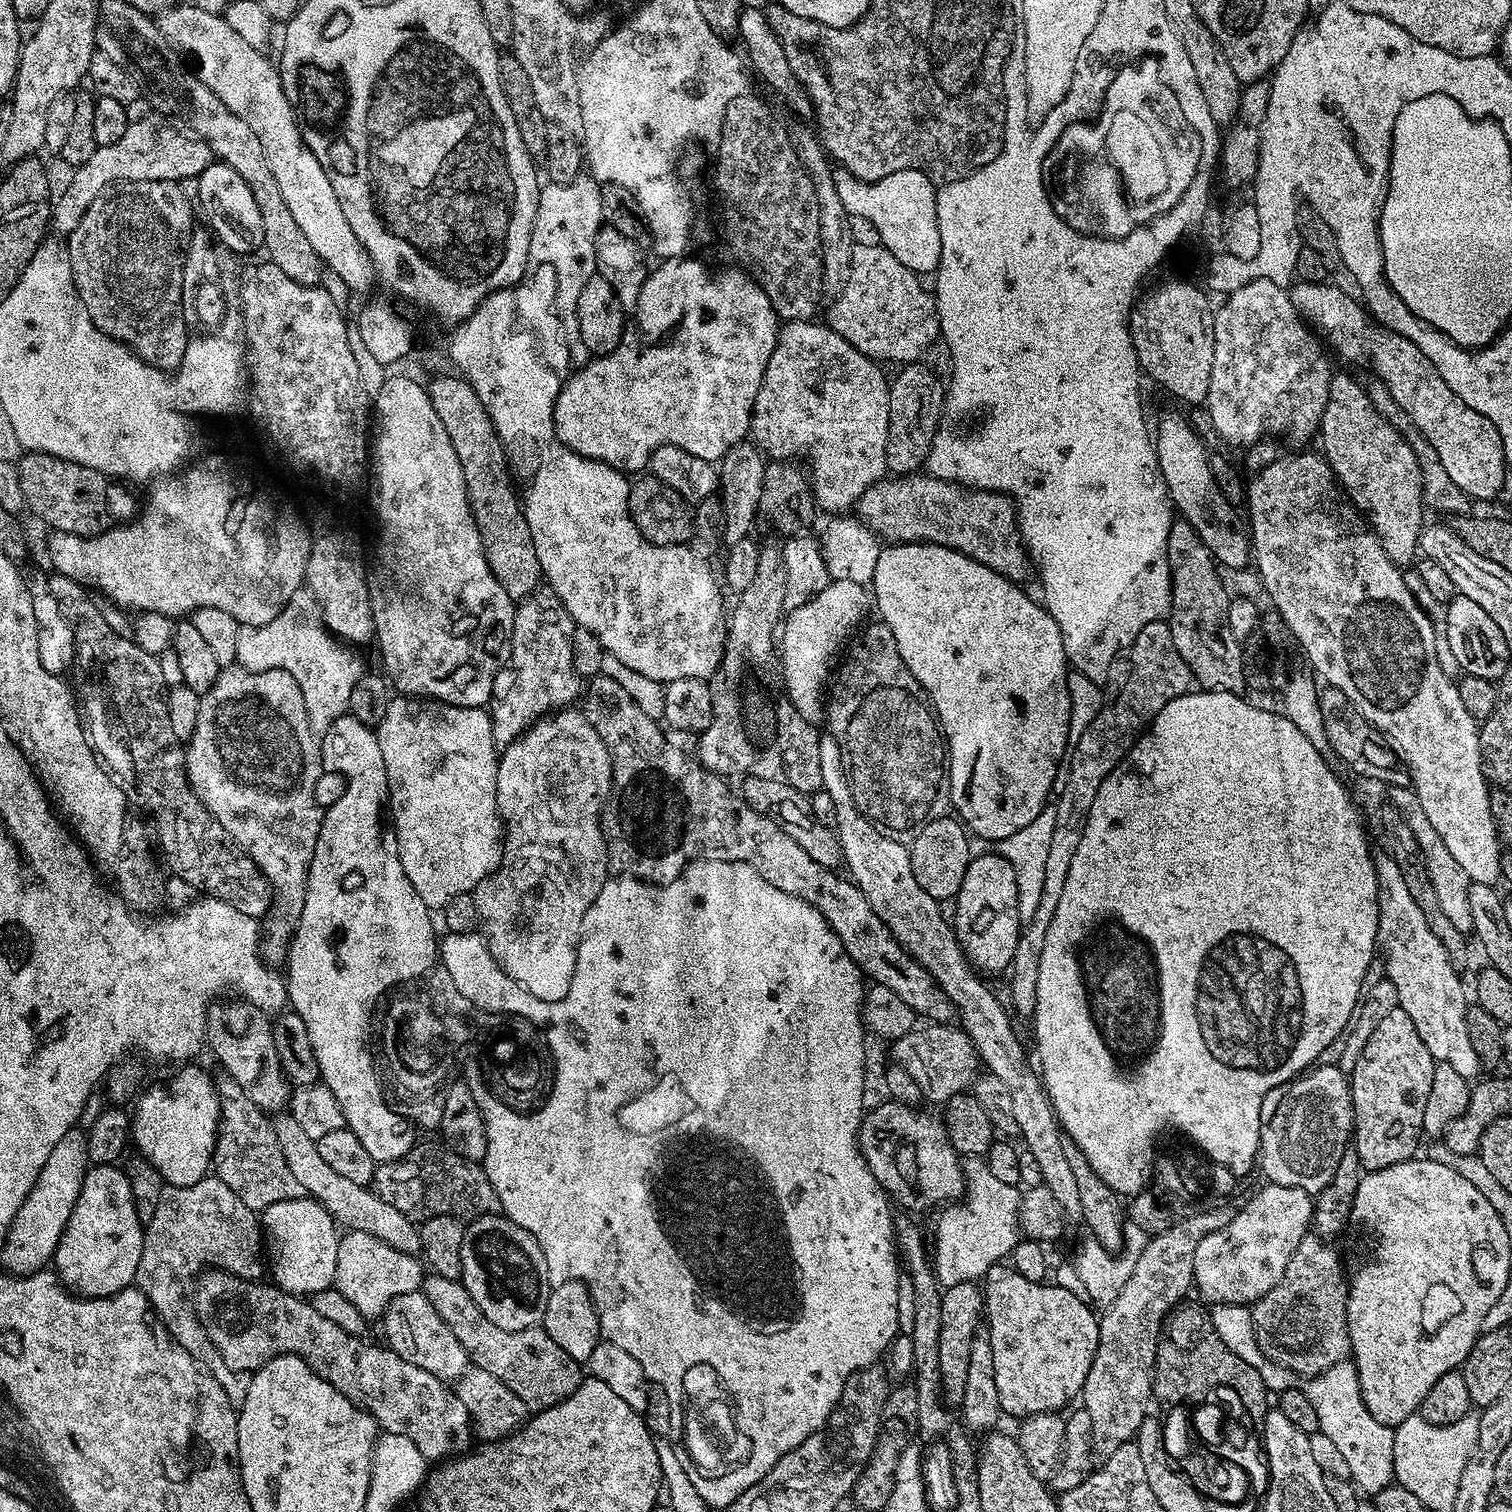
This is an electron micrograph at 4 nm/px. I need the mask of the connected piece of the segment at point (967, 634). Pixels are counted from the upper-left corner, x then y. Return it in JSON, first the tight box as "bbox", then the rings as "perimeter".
{"bbox":[870,544,1071,842],"perimeter":[[[888,544],[881,547],[870,585],[874,608],[880,611],[879,619],[886,626],[890,626],[890,634],[894,634],[894,642],[898,642],[898,654],[902,654],[902,662],[906,662],[910,674],[914,674],[914,678],[924,687],[924,693],[928,695],[932,711],[936,713],[943,731],[946,741],[948,788],[952,791],[951,807],[954,812],[956,808],[955,815],[973,837],[981,836],[989,842],[1010,838],[1010,834],[1022,830],[1022,826],[1030,826],[1030,822],[1038,818],[1038,814],[1053,795],[1055,775],[1069,751],[1067,734],[1070,733],[1071,704],[1070,694],[1067,693],[1067,676],[1070,665],[1062,642],[1062,630],[1058,630],[1058,622],[1054,622],[1043,603],[1039,599],[1031,600],[1020,588],[1023,587],[1017,581],[1008,580],[1002,574],[974,562],[974,558],[937,544]]]}

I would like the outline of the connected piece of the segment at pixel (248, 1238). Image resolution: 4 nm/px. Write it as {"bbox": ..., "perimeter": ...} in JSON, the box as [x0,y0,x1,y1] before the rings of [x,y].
{"bbox":[134,1178,266,1410],"perimeter":[[[205,1178],[194,1182],[194,1186],[165,1186],[162,1198],[158,1198],[154,1218],[146,1222],[142,1258],[138,1258],[134,1284],[146,1294],[152,1311],[169,1336],[182,1346],[182,1350],[189,1352],[197,1364],[211,1372],[218,1386],[226,1390],[226,1398],[230,1398],[232,1407],[239,1410],[242,1402],[246,1402],[246,1390],[252,1377],[247,1372],[235,1372],[226,1366],[190,1303],[194,1278],[205,1270],[229,1272],[243,1280],[259,1281],[263,1277],[260,1275],[266,1272],[262,1259],[261,1221],[257,1213],[252,1212],[250,1206],[246,1206],[246,1202],[242,1202],[242,1198],[221,1180]]]}

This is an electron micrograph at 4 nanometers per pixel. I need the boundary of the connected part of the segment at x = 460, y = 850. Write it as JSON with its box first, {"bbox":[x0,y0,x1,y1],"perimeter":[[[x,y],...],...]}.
{"bbox":[375,694,504,910],"perimeter":[[[403,694],[393,695],[390,706],[386,706],[386,718],[375,729],[378,746],[382,746],[382,762],[386,762],[386,778],[388,779],[388,804],[390,805],[390,824],[396,833],[398,854],[402,858],[402,870],[406,870],[406,878],[410,878],[410,886],[418,890],[418,898],[426,902],[433,910],[443,910],[458,894],[472,893],[500,865],[504,857],[504,821],[496,805],[496,783],[498,782],[498,745],[492,737],[492,717],[484,708],[463,708],[453,704],[445,704],[443,700],[431,698],[413,698]]]}

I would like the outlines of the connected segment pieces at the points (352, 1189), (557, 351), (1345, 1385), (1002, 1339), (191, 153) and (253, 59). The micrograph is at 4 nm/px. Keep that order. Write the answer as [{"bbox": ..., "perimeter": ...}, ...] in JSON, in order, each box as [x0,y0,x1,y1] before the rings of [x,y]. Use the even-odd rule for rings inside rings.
[{"bbox":[273,1112,420,1255],"perimeter":[[[284,1112],[277,1115],[273,1121],[273,1128],[278,1144],[282,1146],[286,1164],[293,1171],[298,1184],[309,1197],[319,1201],[343,1229],[374,1234],[380,1241],[412,1255],[420,1252],[420,1231],[415,1221],[395,1209],[390,1202],[378,1198],[376,1192],[367,1185],[349,1181],[331,1169],[318,1152],[316,1141],[307,1137],[307,1133],[304,1133],[302,1126],[294,1120],[291,1113]]]},{"bbox":[514,174,603,370],"perimeter":[[[581,174],[575,180],[565,184],[548,182],[541,187],[538,210],[530,234],[528,265],[520,283],[514,288],[514,312],[530,329],[540,357],[551,368],[563,370],[569,367],[568,369],[571,369],[572,360],[584,362],[589,359],[589,350],[582,342],[578,330],[576,307],[578,306],[578,294],[582,294],[582,286],[586,286],[589,278],[597,275],[594,238],[603,224],[600,184],[593,180],[591,175]]]},{"bbox":[1303,1361,1394,1496],"perimeter":[[[1353,1361],[1335,1364],[1324,1372],[1323,1377],[1311,1377],[1303,1385],[1304,1393],[1317,1411],[1320,1431],[1333,1442],[1341,1455],[1345,1456],[1350,1469],[1351,1481],[1358,1484],[1370,1496],[1375,1496],[1393,1483],[1394,1430],[1379,1423],[1361,1400],[1357,1368]]]},{"bbox":[982,1262,1100,1418],"perimeter":[[[1004,1262],[990,1266],[982,1280],[986,1327],[990,1350],[994,1350],[994,1386],[998,1386],[1001,1413],[1023,1418],[1039,1412],[1056,1412],[1067,1400],[1075,1396],[1077,1399],[1084,1391],[1086,1374],[1090,1374],[1098,1350],[1100,1321],[1097,1313],[1091,1312],[1089,1301],[1080,1300],[1054,1282],[1028,1281]]]},{"bbox":[50,114,213,234],"perimeter":[[[147,114],[133,119],[126,126],[126,134],[118,142],[96,147],[94,154],[71,173],[64,193],[55,197],[52,204],[50,228],[53,233],[67,234],[78,226],[82,214],[102,194],[104,189],[120,184],[123,180],[174,180],[183,182],[202,174],[206,166],[213,163],[210,146],[192,128],[180,121],[159,114]],[[56,231],[56,232],[55,232]]]},{"bbox":[158,2,377,294],"perimeter":[[[188,2],[188,4],[180,5],[177,3],[175,6],[164,9],[159,13],[158,23],[169,44],[194,65],[196,77],[208,86],[215,96],[222,98],[224,105],[234,114],[238,114],[238,118],[245,120],[250,130],[254,130],[254,135],[258,137],[262,151],[266,154],[266,166],[270,166],[271,172],[274,173],[274,179],[278,182],[278,190],[282,193],[282,198],[287,208],[290,209],[294,222],[298,222],[302,234],[306,234],[306,239],[310,241],[310,246],[314,254],[318,254],[321,263],[334,270],[343,282],[346,282],[352,294],[370,291],[372,284],[377,283],[376,272],[372,268],[362,242],[358,242],[358,234],[350,230],[350,222],[346,222],[346,214],[342,214],[342,202],[338,202],[338,194],[334,194],[334,186],[330,178],[326,178],[326,170],[322,170],[322,164],[318,162],[318,158],[314,158],[311,150],[304,145],[298,123],[298,113],[286,98],[280,81],[279,67],[273,61],[271,64],[264,57],[265,53],[261,49],[247,43],[233,27],[227,24],[223,15],[202,10],[196,7],[195,3]]]}]

